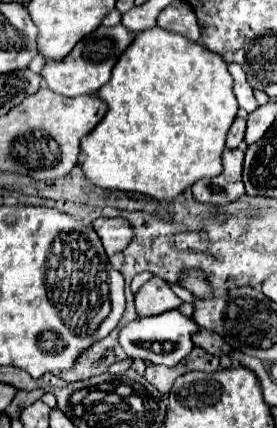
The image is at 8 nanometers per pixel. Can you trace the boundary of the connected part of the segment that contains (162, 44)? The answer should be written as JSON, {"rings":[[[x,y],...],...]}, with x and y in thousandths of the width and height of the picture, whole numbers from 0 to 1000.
{"rings":[[[578,63],[527,68],[527,72],[491,82],[484,100],[426,138],[419,157],[404,161],[404,185],[383,194],[383,203],[368,203],[354,213],[354,227],[390,241],[390,264],[375,269],[375,278],[289,334],[289,348],[296,348],[296,400],[303,400],[310,418],[332,432],[347,432],[361,442],[513,451],[513,456],[534,456],[549,465],[628,465],[650,451],[664,451],[671,442],[686,442],[708,423],[722,423],[736,414],[794,409],[794,400],[801,400],[801,353],[809,353],[809,339],[816,339],[816,311],[823,311],[823,297],[838,292],[838,278],[852,278],[852,264],[859,264],[859,241],[852,241],[852,227],[838,222],[838,180],[816,166],[816,143],[794,129],[751,119],[722,100],[679,96],[671,86],[657,86],[643,77],[614,77],[614,72],[592,72]]]}

